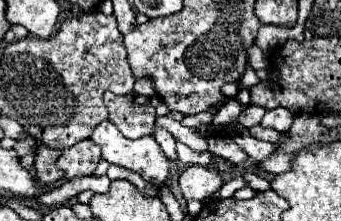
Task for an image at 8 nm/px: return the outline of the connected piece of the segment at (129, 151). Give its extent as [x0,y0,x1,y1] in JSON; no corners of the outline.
[91,120,171,188]

